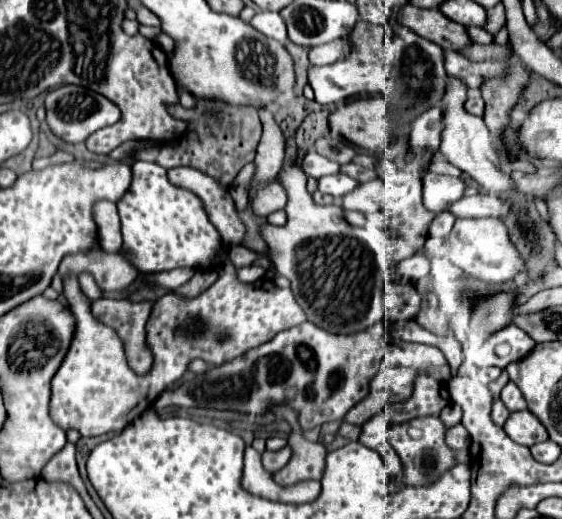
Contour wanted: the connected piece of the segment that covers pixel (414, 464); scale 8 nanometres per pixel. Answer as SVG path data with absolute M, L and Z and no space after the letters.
M439 415L419 417L419 419L411 419L407 423L389 427L389 441L395 447L395 451L399 453L399 459L403 463L403 473L395 479L397 487L407 487L407 485L419 487L419 485L435 483L451 467L469 461L467 449L457 451L445 443L445 431L447 431L447 427Z

